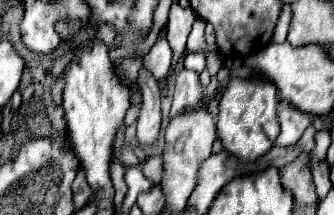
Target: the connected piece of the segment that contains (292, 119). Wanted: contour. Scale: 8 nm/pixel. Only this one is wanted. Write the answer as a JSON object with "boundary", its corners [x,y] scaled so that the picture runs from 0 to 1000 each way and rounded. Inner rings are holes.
{"boundary":[[[853,484],[847,502],[835,502],[841,614],[823,651],[823,679],[877,679],[877,670],[889,670],[889,651],[931,586],[931,567],[937,567],[937,540],[925,540],[913,521],[895,521],[871,484]]]}

